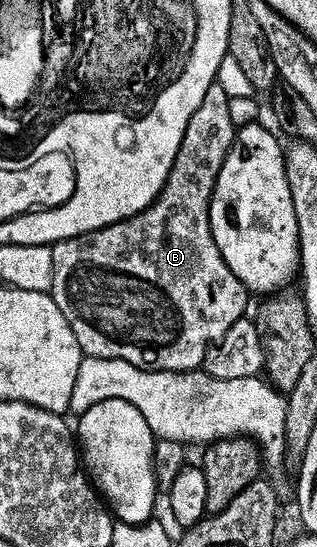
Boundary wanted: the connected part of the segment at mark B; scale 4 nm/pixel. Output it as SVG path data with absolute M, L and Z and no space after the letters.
M214 82L203 94L203 102L195 109L195 114L187 122L187 130L183 130L183 142L179 142L179 154L175 154L175 162L169 171L167 182L161 188L156 200L149 207L140 212L138 216L132 216L126 220L120 220L114 224L103 226L99 230L84 232L71 238L63 238L51 246L52 250L52 286L50 296L63 310L63 316L79 342L82 353L95 358L115 358L127 362L147 371L173 371L190 372L200 369L204 362L204 355L209 347L223 339L224 334L231 328L235 320L244 317L246 313L249 291L245 284L239 282L239 278L223 262L219 250L215 246L215 238L211 234L211 222L209 221L209 207L211 206L211 194L215 190L215 178L219 178L219 166L223 166L223 158L227 158L227 150L231 150L235 135L235 123L233 124L233 108L227 91Z

